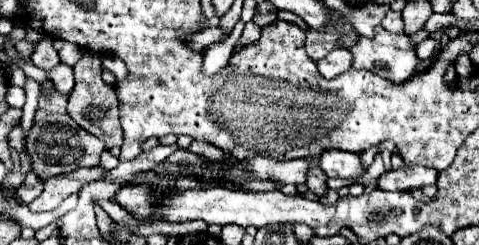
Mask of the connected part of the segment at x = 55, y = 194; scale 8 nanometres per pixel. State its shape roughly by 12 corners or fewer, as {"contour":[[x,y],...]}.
{"contour":[[77,168],[45,180],[41,196],[29,204],[33,212],[55,210],[85,184],[107,170]]}

